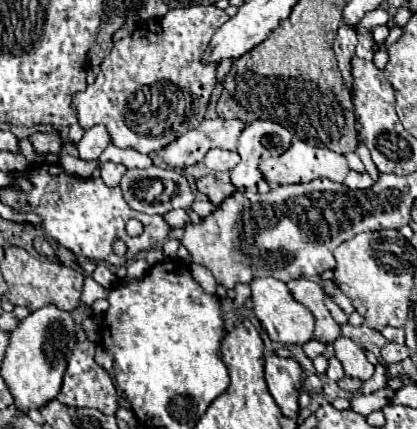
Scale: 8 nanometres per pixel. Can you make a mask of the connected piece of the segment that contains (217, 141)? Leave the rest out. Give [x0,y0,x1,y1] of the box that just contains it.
[157,120,245,168]

